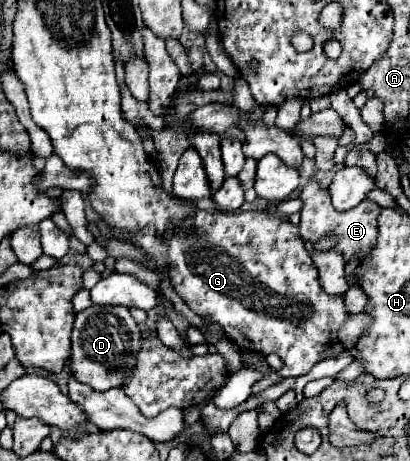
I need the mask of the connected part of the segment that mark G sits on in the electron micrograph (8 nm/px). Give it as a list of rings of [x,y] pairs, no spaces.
[[[197,211],[191,223],[183,223],[169,241],[161,241],[151,231],[143,231],[143,235],[127,235],[123,231],[111,229],[99,219],[101,227],[95,227],[95,221],[89,223],[91,233],[97,237],[99,231],[123,235],[123,239],[131,239],[139,243],[147,251],[147,265],[151,269],[171,267],[169,279],[179,293],[179,297],[201,317],[211,317],[219,323],[225,335],[235,341],[241,351],[257,351],[263,355],[277,353],[283,357],[285,367],[281,369],[283,377],[299,377],[307,375],[313,365],[323,359],[339,357],[345,353],[343,343],[339,341],[339,329],[349,317],[345,309],[343,295],[329,295],[321,283],[317,267],[311,255],[305,249],[305,241],[299,237],[299,227],[293,223],[281,221],[277,213],[269,211],[243,211],[243,213],[209,213]]]

